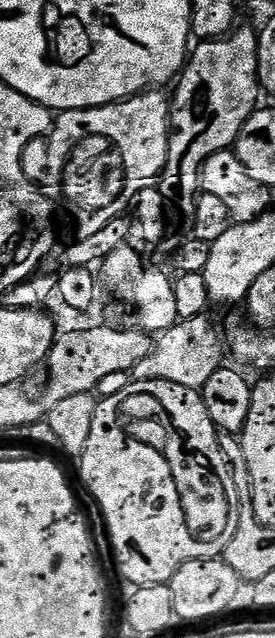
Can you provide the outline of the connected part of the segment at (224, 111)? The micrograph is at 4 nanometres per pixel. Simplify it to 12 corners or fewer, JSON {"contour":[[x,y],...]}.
{"contour":[[257,29],[179,74],[160,180],[198,184],[258,108]]}

